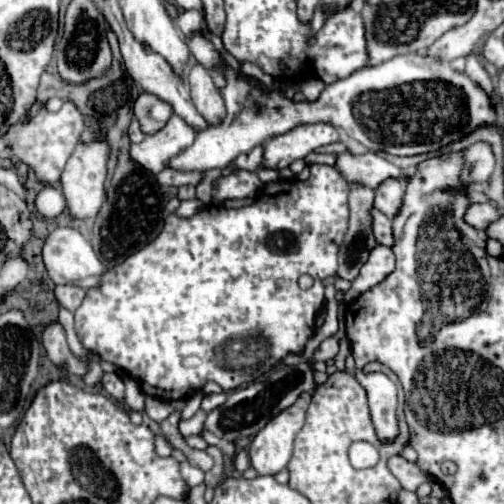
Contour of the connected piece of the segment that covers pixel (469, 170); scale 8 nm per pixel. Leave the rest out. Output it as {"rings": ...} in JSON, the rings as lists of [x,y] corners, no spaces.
{"rings":[[[478,141],[466,151],[466,165],[462,171],[462,181],[466,185],[484,183],[494,171],[494,153],[486,141]]]}

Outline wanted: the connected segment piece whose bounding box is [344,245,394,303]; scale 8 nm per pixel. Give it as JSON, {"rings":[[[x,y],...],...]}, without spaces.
{"rings":[[[376,245],[370,251],[368,261],[362,265],[360,275],[352,281],[352,287],[344,295],[344,301],[350,303],[360,293],[364,293],[364,291],[372,289],[374,285],[378,285],[380,281],[384,281],[392,271],[394,271],[394,253],[392,253],[392,249],[384,247],[384,245]]]}

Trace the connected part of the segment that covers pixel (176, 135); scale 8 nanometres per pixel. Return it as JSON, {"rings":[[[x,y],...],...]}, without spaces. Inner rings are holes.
{"rings":[[[174,115],[156,135],[144,137],[142,143],[130,145],[130,159],[150,173],[160,173],[164,163],[194,143],[196,129]]]}

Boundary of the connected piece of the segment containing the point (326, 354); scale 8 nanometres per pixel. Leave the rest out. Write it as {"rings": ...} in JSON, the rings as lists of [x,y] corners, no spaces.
{"rings":[[[334,337],[324,339],[322,345],[314,351],[314,357],[310,357],[310,365],[314,365],[316,361],[328,361],[338,353],[338,341]]]}

